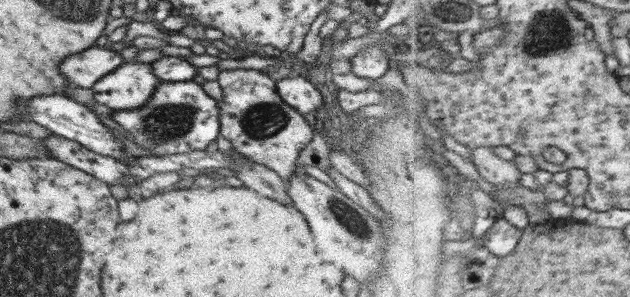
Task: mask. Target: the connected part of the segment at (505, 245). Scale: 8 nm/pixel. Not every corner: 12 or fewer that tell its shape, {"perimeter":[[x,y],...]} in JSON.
{"perimeter":[[500,218],[486,245],[502,258],[516,251],[525,230]]}

